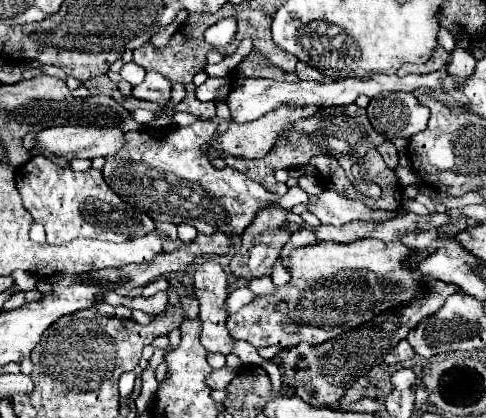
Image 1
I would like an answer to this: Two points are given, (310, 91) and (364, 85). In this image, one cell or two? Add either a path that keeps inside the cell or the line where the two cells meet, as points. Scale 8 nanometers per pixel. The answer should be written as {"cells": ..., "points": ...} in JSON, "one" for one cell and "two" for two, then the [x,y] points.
{"cells":"one","points":[[347,95]]}

